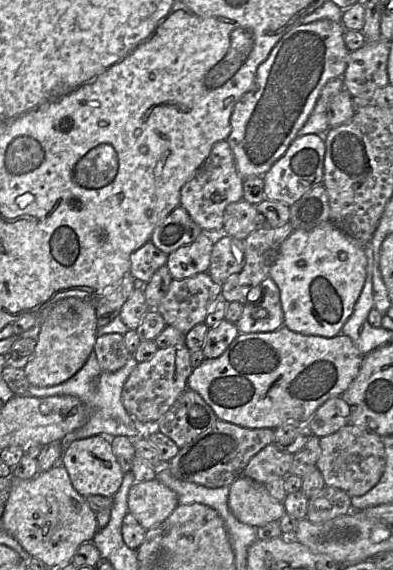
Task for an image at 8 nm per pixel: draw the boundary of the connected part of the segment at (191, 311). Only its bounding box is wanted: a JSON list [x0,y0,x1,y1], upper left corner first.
[155,272,222,334]

